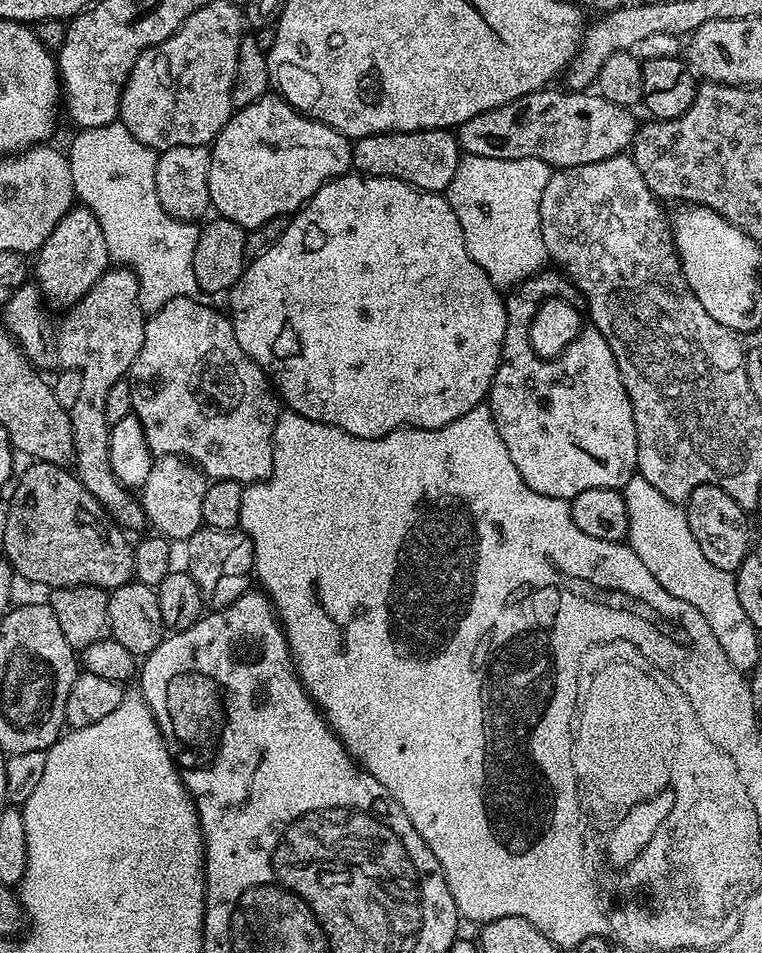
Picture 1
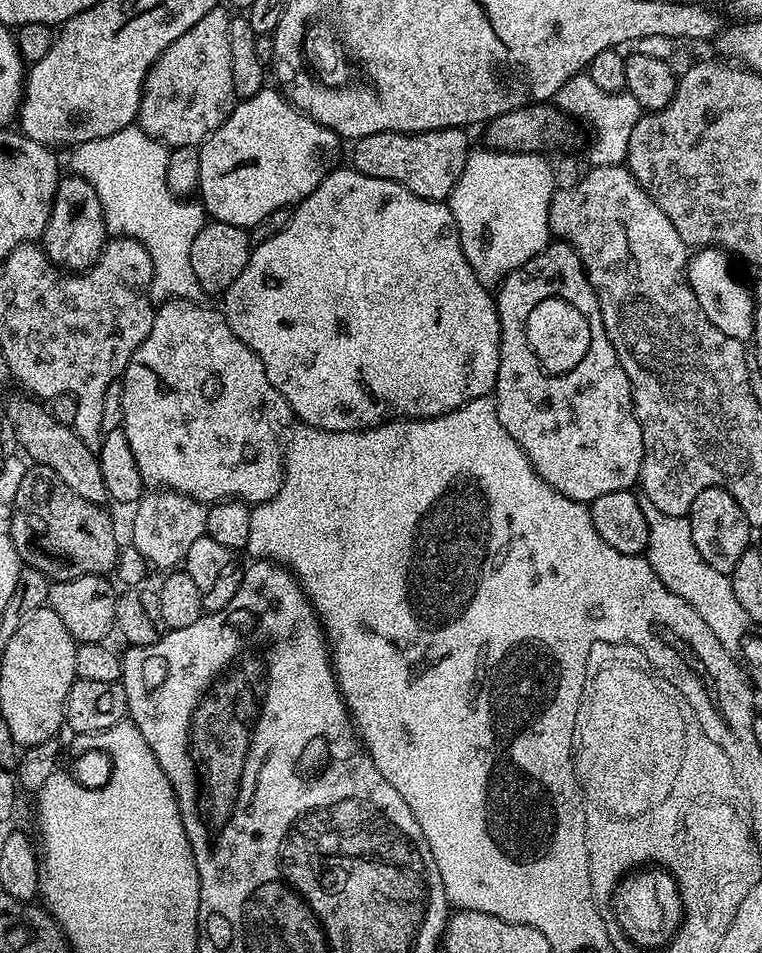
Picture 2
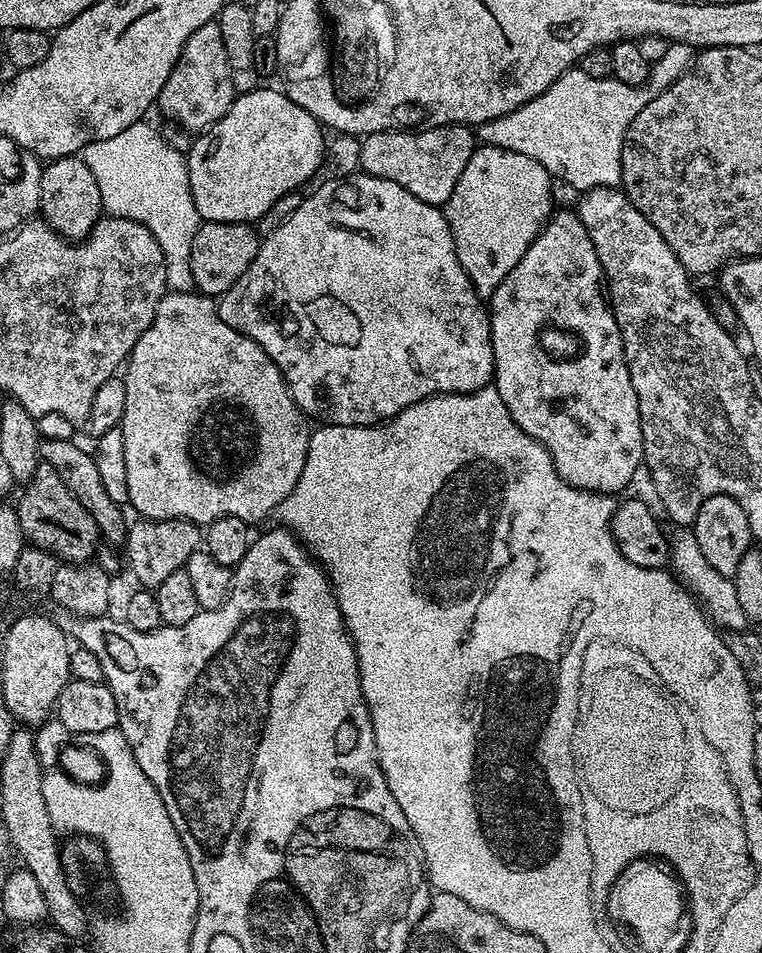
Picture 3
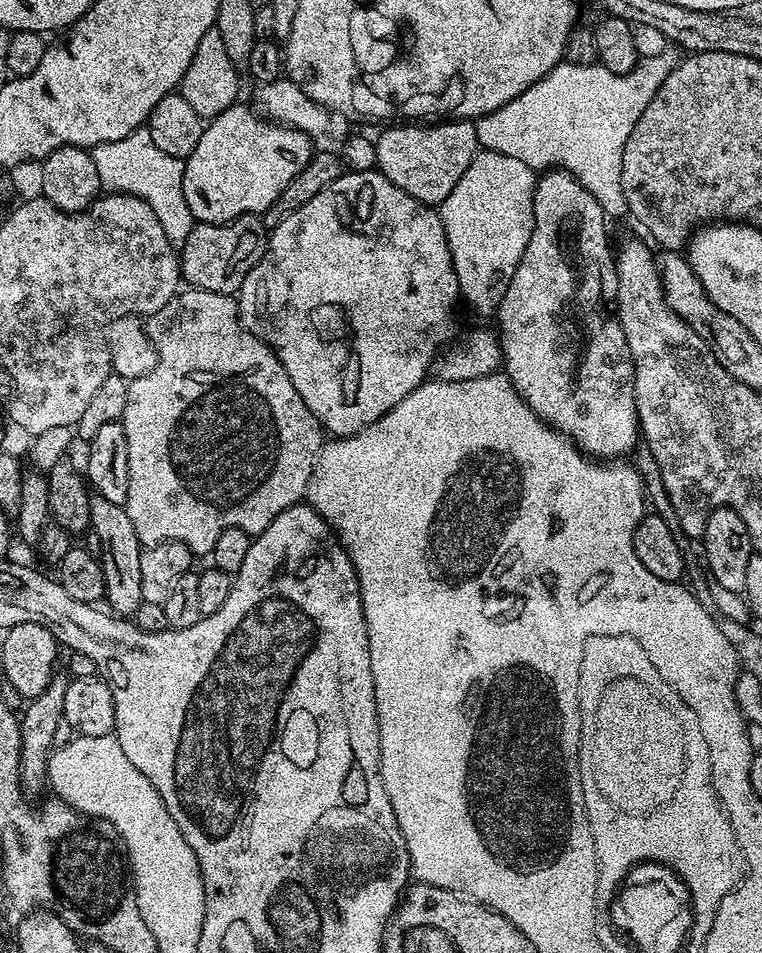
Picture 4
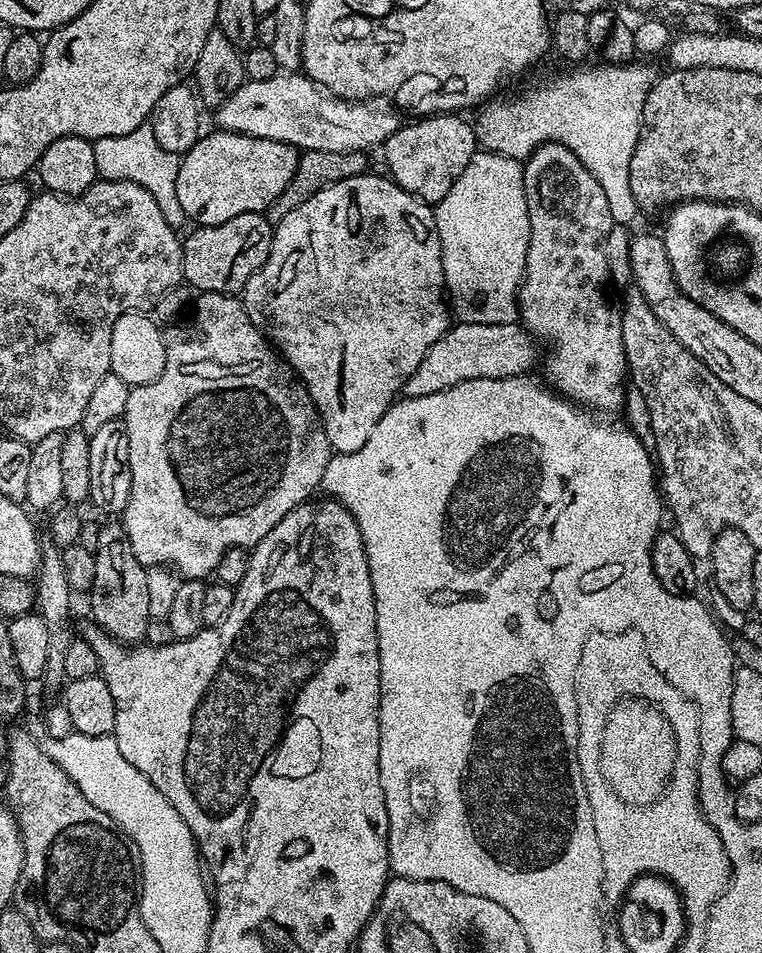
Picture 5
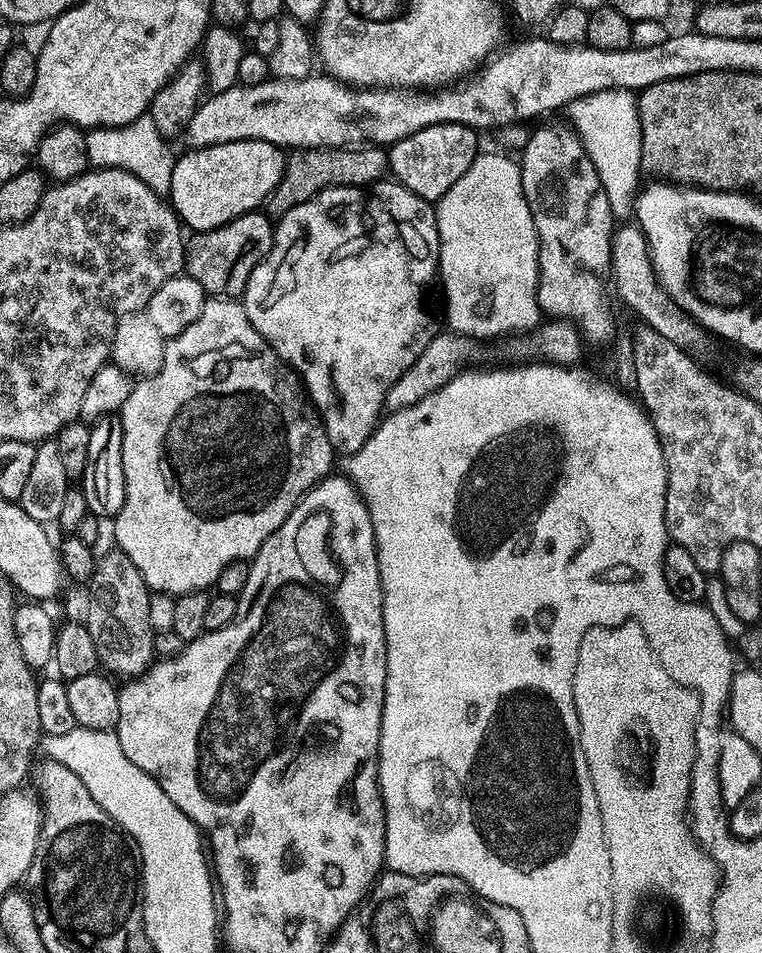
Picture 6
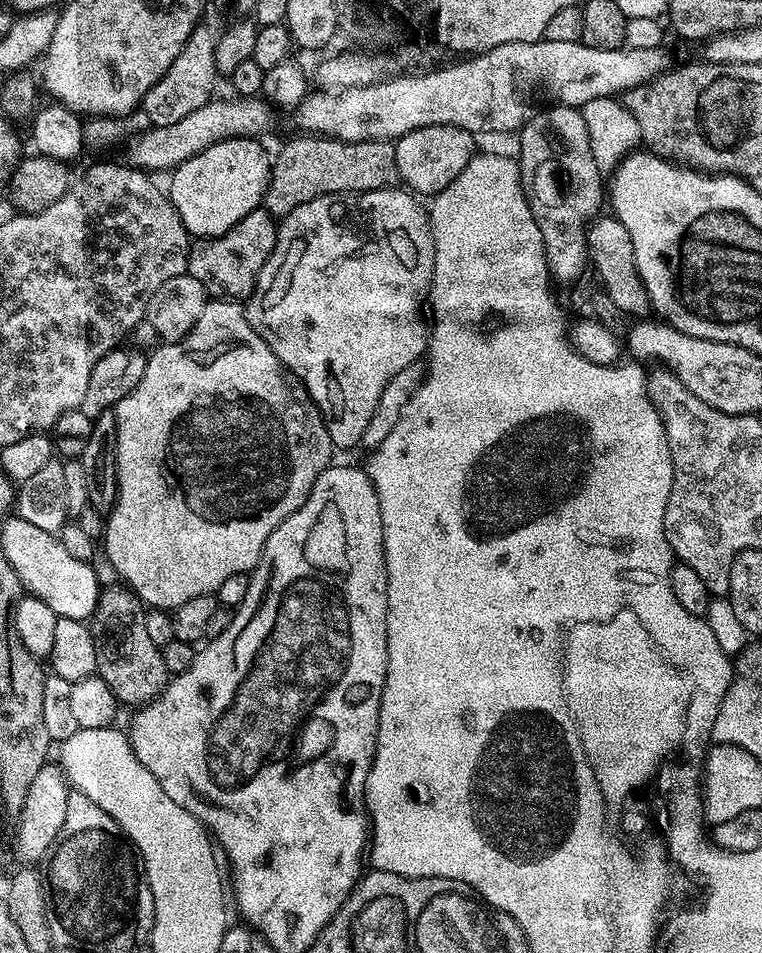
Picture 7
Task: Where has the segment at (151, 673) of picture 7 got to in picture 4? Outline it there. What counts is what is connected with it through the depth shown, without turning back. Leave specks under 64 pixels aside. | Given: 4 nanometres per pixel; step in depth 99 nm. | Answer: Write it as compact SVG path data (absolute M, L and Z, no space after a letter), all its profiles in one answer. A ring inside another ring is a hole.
M93 495L89 499L90 529L98 534L102 544L102 554L99 560L104 567L104 600L107 607L121 618L135 617L138 606L143 598L141 583L142 545L134 530L134 522L130 522L127 507L114 502L106 502L106 498Z

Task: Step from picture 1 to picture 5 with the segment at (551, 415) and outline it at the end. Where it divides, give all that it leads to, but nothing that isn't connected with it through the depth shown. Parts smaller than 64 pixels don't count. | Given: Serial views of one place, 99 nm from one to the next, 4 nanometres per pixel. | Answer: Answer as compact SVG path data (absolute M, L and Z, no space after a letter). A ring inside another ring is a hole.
M545 142L529 158L528 164L526 160L523 169L530 242L518 293L519 323L537 341L548 340L552 349L544 360L544 376L563 399L588 410L597 408L600 412L619 413L624 407L624 389L629 371L622 342L620 312L608 305L608 296L604 293L608 284L608 252L604 243L608 240L608 231L614 228L606 192L598 186L594 174L590 174L578 157L561 144Z

